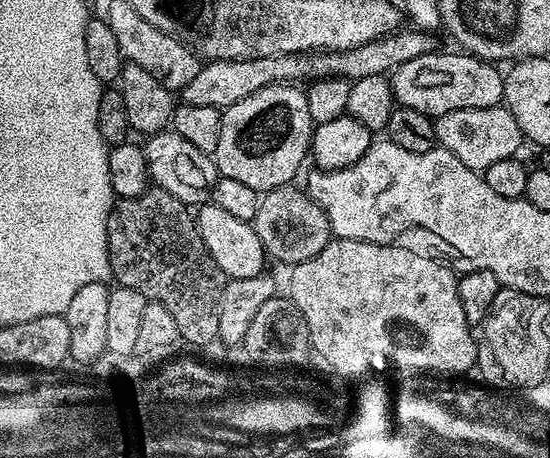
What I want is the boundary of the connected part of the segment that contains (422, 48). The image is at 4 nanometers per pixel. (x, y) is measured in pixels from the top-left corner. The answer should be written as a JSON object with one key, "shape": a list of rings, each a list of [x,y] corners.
{"shape":[[[398,30],[382,36],[380,40],[372,40],[358,48],[346,52],[296,52],[271,58],[251,60],[209,60],[202,63],[199,74],[187,82],[187,86],[179,89],[180,103],[191,106],[215,106],[222,110],[235,106],[235,102],[243,102],[247,94],[255,94],[255,90],[263,90],[263,86],[282,82],[312,82],[326,78],[344,78],[350,82],[359,78],[385,76],[392,73],[403,62],[411,62],[411,58],[419,58],[423,54],[434,51],[434,37],[428,32],[416,30]]]}

